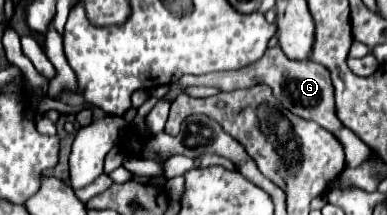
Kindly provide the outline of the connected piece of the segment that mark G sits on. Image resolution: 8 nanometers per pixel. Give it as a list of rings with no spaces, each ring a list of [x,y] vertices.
[[[268,47],[266,55],[262,59],[258,59],[258,63],[250,63],[250,67],[238,69],[238,71],[218,71],[218,73],[210,73],[210,75],[184,75],[180,81],[170,85],[170,91],[166,95],[168,101],[176,99],[176,95],[180,95],[180,87],[184,85],[206,85],[206,87],[216,87],[218,91],[234,91],[234,89],[246,89],[252,87],[256,83],[266,83],[272,87],[274,97],[294,115],[304,117],[304,119],[312,119],[318,125],[322,125],[324,129],[328,129],[336,139],[342,141],[344,151],[346,151],[346,166],[350,168],[357,167],[362,161],[370,155],[370,147],[366,147],[366,143],[362,143],[350,129],[346,129],[342,125],[342,121],[336,117],[336,109],[334,109],[334,87],[332,87],[332,79],[330,79],[330,71],[318,63],[306,61],[306,63],[298,63],[288,59],[280,47]]]

